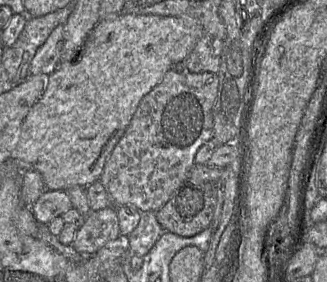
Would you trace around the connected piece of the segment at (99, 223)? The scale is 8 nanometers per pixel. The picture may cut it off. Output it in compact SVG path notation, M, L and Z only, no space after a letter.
M114 206L91 211L86 217L84 224L77 229L75 238L72 242L72 246L75 251L82 256L88 257L95 254L100 248L105 246L111 241L115 241L120 238L119 222L117 211Z

